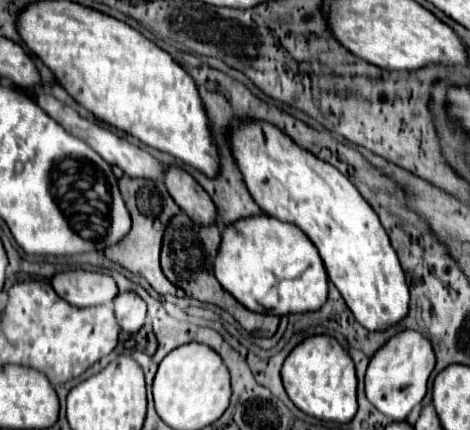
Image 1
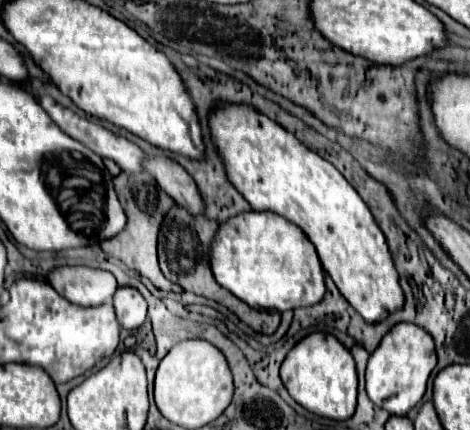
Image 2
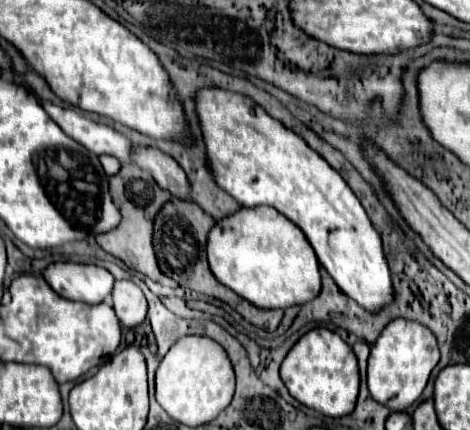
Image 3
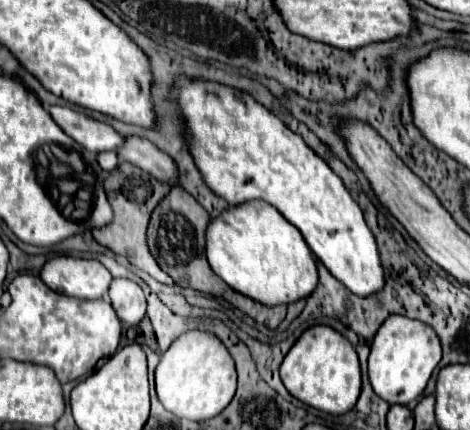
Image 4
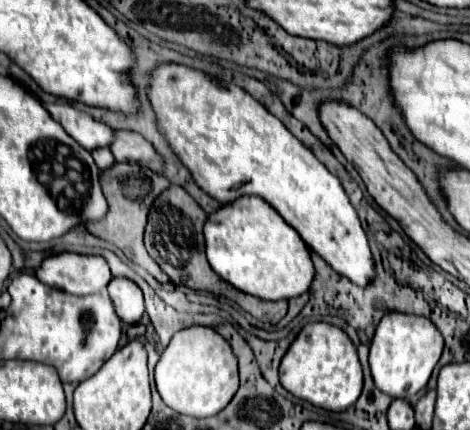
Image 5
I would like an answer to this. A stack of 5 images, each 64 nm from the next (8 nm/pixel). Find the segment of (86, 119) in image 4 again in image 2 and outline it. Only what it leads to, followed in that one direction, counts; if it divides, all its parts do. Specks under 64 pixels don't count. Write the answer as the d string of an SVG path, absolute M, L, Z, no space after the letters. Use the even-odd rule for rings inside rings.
M42 96L38 102L40 102L40 106L48 112L48 116L52 116L52 120L54 120L68 136L72 136L74 140L80 140L84 146L88 146L88 148L90 148L92 152L96 152L98 156L114 160L114 162L116 162L124 172L128 172L128 174L136 174L136 172L142 172L142 170L144 170L144 168L142 168L142 162L144 162L148 156L146 156L134 142L130 142L130 140L126 140L126 138L122 138L122 136L116 136L114 132L110 132L108 128L104 128L104 126L100 126L100 124L92 122L92 120L80 118L80 116L74 114L72 110L56 104L50 96Z

